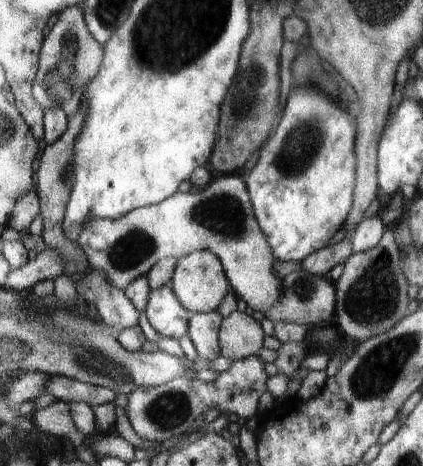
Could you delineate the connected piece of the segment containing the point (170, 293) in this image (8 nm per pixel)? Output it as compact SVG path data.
M170 284L150 291L145 313L161 336L180 340L189 332L188 312Z

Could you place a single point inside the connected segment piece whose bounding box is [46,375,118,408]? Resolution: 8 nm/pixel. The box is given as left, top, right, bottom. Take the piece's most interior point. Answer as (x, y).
(66, 389)

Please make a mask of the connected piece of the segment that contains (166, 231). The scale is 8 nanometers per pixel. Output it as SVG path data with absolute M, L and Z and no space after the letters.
M226 175L210 181L206 188L192 189L184 194L176 192L165 201L131 210L116 220L92 218L82 228L77 243L88 257L89 264L96 270L100 270L106 276L106 280L118 290L125 289L137 278L147 275L161 258L179 259L190 256L196 251L209 250L221 259L230 286L233 287L236 296L245 302L249 311L266 312L268 308L278 304L278 298L280 298L282 282L274 274L273 266L276 258L274 258L273 248L266 236L262 234L261 227L258 226L247 184L241 176Z

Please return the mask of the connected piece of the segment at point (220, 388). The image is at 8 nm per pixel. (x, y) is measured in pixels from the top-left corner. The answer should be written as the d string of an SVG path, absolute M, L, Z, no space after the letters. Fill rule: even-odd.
M258 354L253 357L235 360L230 367L222 371L218 381L205 382L196 376L180 376L156 387L140 386L127 395L128 406L126 413L132 430L148 442L161 443L164 440L182 436L194 420L208 408L220 409L220 412L232 415L244 422L256 412L258 398L266 390L266 376L264 376L264 362ZM172 410L174 410L174 428L172 428Z

